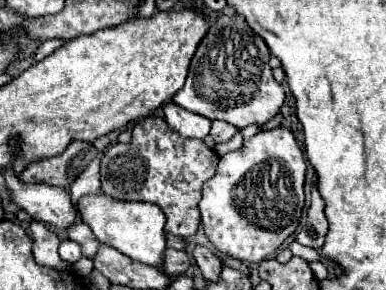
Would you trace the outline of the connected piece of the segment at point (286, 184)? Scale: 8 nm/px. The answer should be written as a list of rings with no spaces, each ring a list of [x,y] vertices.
[[[287,127],[259,131],[257,135],[247,139],[241,149],[223,155],[219,159],[217,173],[209,181],[205,181],[203,197],[199,201],[201,223],[213,249],[223,251],[243,263],[261,263],[263,259],[271,257],[299,225],[301,211],[305,205],[305,195],[303,195],[305,169],[307,165],[303,153],[293,133]]]

